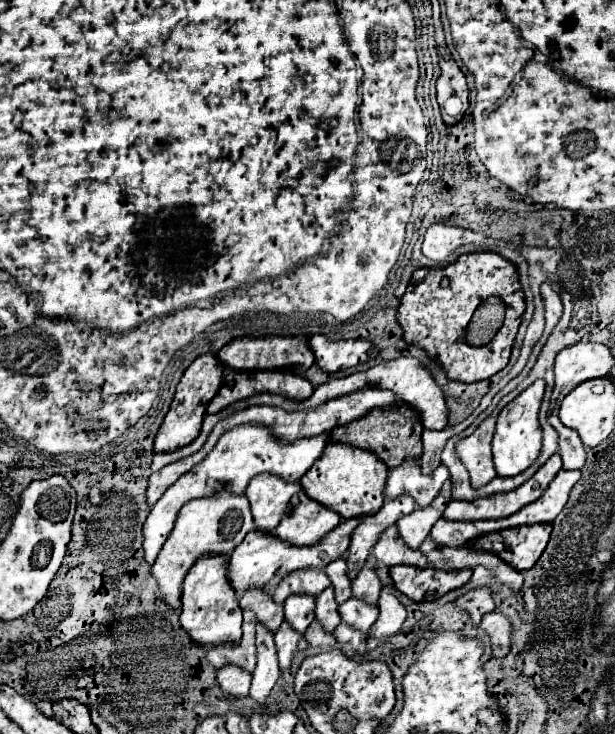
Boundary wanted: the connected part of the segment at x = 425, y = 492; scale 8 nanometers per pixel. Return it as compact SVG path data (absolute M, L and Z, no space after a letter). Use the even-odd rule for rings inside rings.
M406 460L404 464L390 470L384 494L386 500L410 494L416 500L416 504L424 508L438 496L446 478L448 470L442 464L432 474L422 474L418 460Z

